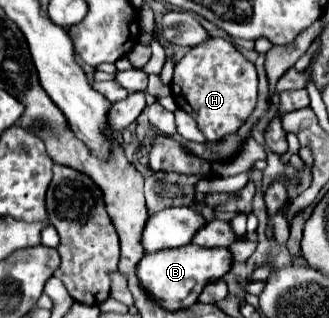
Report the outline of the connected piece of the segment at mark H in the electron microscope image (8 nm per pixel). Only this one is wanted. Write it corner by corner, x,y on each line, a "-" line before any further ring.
208,39
196,47
192,47
176,65
174,79
172,79
172,97
180,109
184,109
188,115
192,115
200,127
200,131
206,135
208,141
218,141
224,135
236,133
242,123
252,115
256,107
256,91
258,91
258,77
254,63
250,63
246,57
240,55
240,51
226,39

